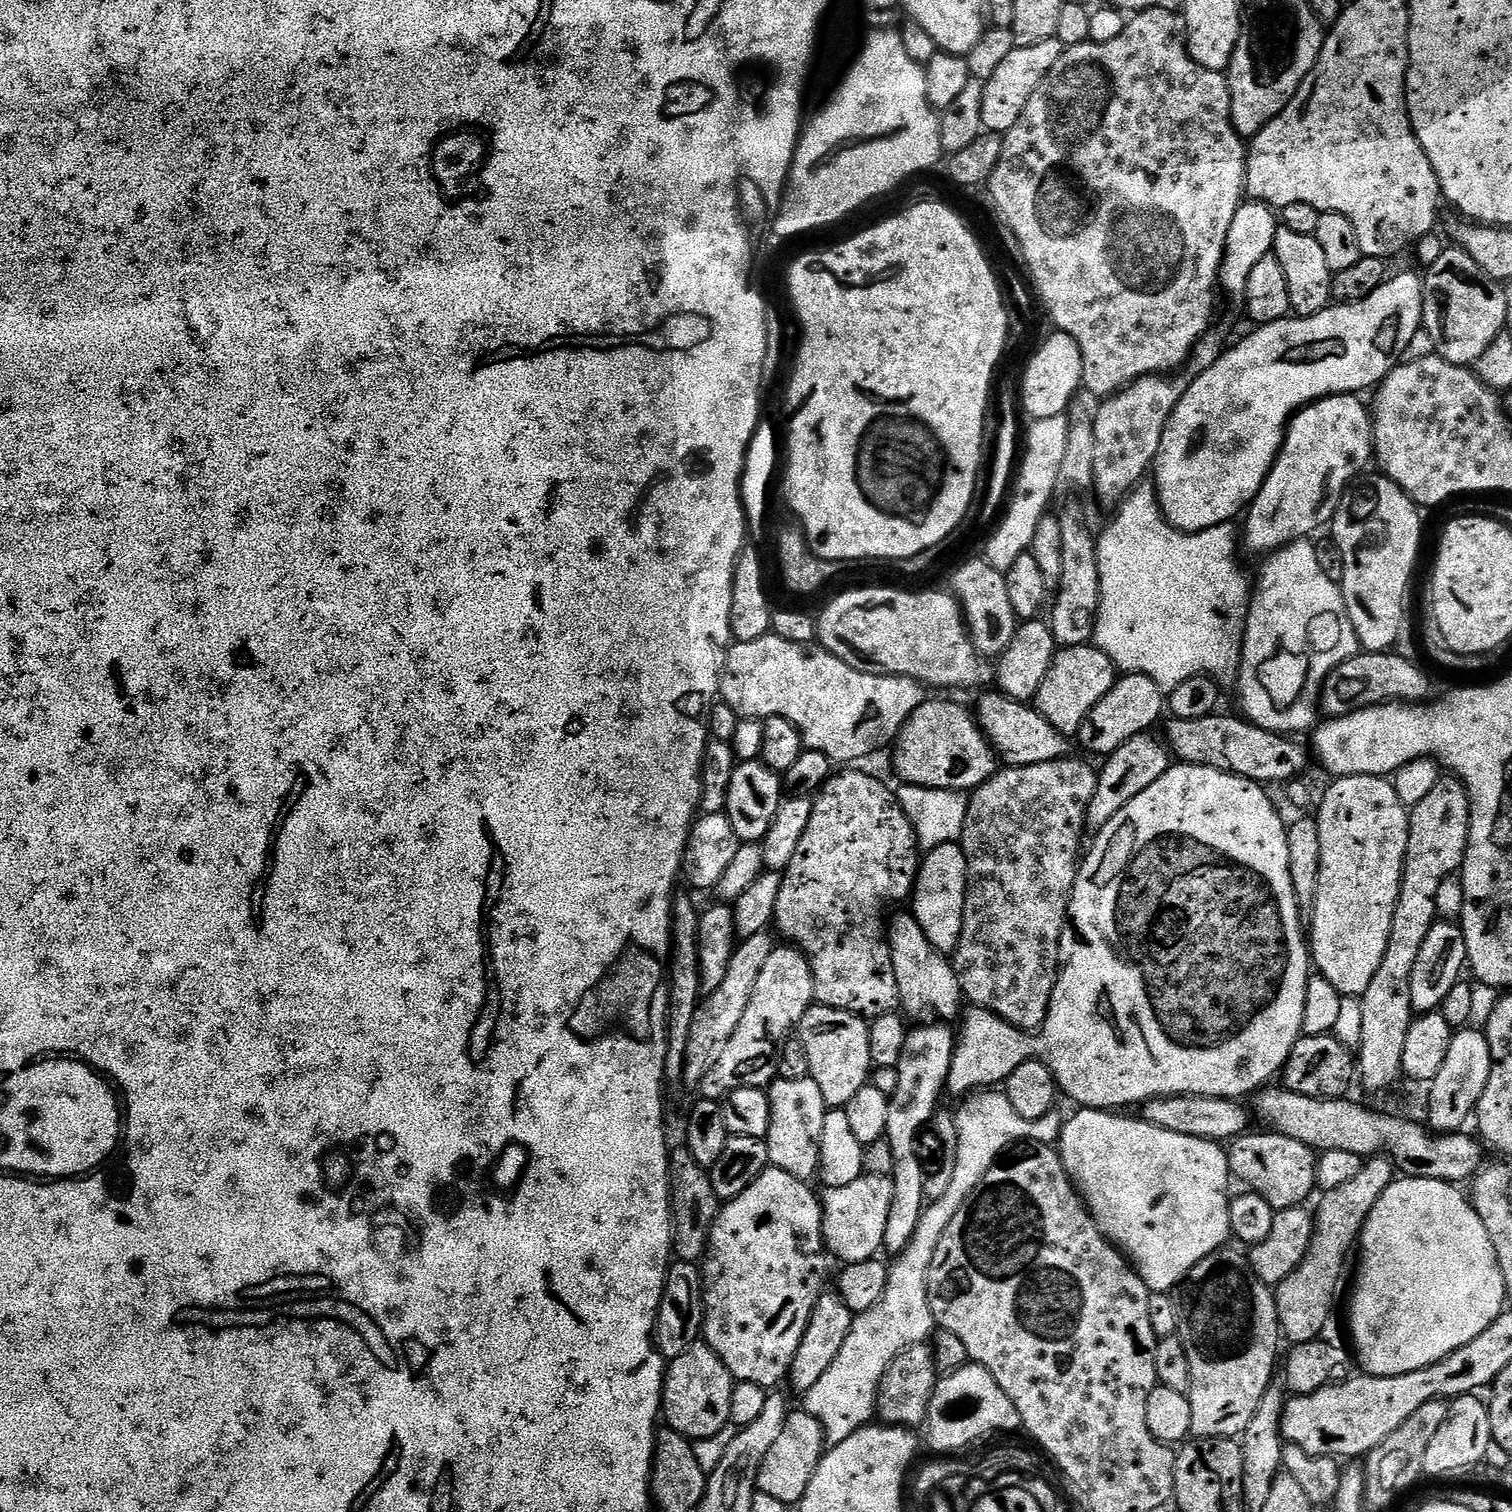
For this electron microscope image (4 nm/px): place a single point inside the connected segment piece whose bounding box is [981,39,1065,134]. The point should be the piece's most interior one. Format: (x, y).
(1006, 92)

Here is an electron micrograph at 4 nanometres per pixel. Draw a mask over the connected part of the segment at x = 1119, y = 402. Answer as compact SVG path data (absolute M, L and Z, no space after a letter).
M1164 374L1143 376L1123 392L1107 397L1097 410L1096 421L1092 424L1090 462L1096 479L1094 493L1102 503L1119 505L1149 475L1166 422L1186 389L1185 382L1168 379L1172 378Z

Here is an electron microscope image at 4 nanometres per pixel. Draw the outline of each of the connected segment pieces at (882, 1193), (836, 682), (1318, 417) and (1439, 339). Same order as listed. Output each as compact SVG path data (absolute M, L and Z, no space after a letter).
M865 1174L854 1178L854 1182L846 1186L823 1189L819 1199L820 1209L824 1212L824 1246L835 1259L836 1256L840 1259L841 1265L875 1260L881 1255L886 1238L886 1217L890 1214L890 1198L893 1194L894 1186L888 1174Z
M769 634L758 638L754 642L736 642L728 649L728 657L724 663L724 674L720 678L719 695L723 703L728 704L734 709L737 716L746 720L766 721L770 718L786 718L794 722L794 726L802 734L805 749L809 752L821 752L826 754L833 762L840 766L848 766L851 760L864 760L871 754L875 748L887 749L895 741L896 736L902 730L902 726L918 710L918 706L923 704L926 699L925 689L917 680L911 680L908 676L876 676L872 672L859 672L851 668L846 662L842 662L834 654L830 654L824 648L819 646L808 647L794 642L786 642L786 638L778 638L774 634Z
M1356 394L1347 396L1327 396L1324 400L1315 400L1313 404L1300 409L1292 417L1287 432L1284 433L1284 444L1272 463L1270 474L1247 509L1248 521L1242 528L1242 544L1252 552L1272 554L1277 550L1293 544L1296 540L1311 537L1320 527L1331 525L1332 517L1342 507L1340 500L1348 483L1374 460L1372 446L1372 418L1366 404Z
M1455 246L1445 247L1438 262L1428 269L1424 282L1423 331L1432 339L1435 355L1451 364L1475 365L1494 338L1505 331L1508 296L1501 285L1484 275L1474 258Z

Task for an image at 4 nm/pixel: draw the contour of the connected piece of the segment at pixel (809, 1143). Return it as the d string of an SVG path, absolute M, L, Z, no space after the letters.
M777 1078L768 1085L766 1091L770 1114L770 1130L766 1137L768 1163L778 1170L786 1170L786 1174L794 1174L794 1178L811 1181L820 1171L822 1130L826 1114L830 1111L827 1102L822 1098L822 1090L818 1090L818 1082L810 1078Z

